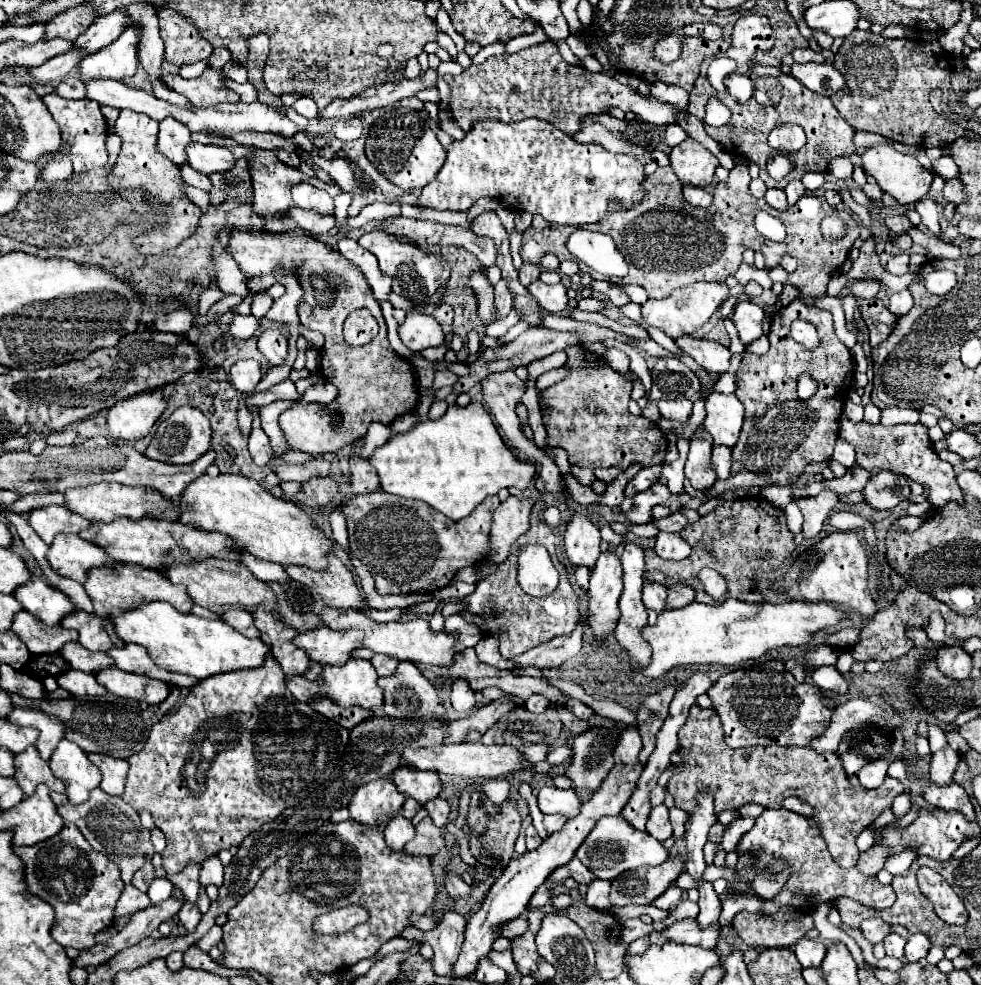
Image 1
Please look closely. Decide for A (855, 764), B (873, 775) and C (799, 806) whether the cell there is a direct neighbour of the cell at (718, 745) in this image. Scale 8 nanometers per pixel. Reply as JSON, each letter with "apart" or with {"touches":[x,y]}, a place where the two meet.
{"A":{"touches":[843,766]},"B":{"touches":[874,787]},"C":{"touches":[801,799]}}

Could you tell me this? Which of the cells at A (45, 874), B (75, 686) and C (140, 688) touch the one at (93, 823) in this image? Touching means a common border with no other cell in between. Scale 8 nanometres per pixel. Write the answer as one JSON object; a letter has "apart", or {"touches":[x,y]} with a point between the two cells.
{"A":{"touches":[95,849]},"B":"apart","C":"apart"}

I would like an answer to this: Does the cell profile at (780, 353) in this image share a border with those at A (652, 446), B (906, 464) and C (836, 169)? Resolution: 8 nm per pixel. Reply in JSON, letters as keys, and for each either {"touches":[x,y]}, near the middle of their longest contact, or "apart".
{"A":"apart","B":{"touches":[839,427]},"C":"apart"}

